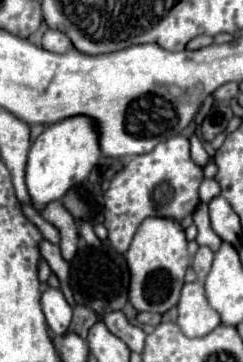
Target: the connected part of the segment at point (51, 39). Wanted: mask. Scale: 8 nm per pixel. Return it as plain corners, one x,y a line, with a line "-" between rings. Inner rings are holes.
48,30
42,38
42,48
46,48
48,52
54,52
54,54
62,54
72,48
72,42
66,34
62,34
58,30

